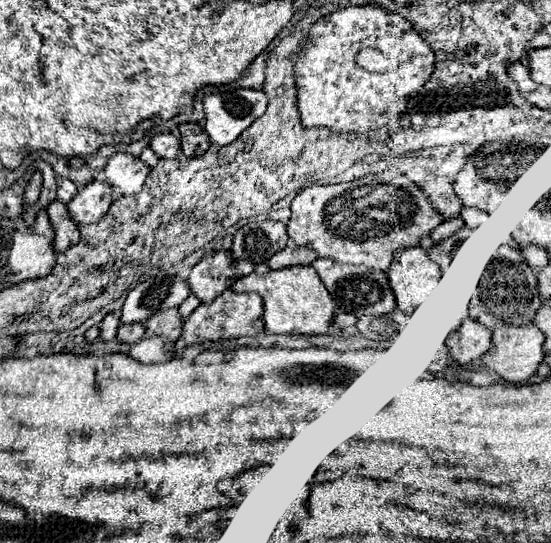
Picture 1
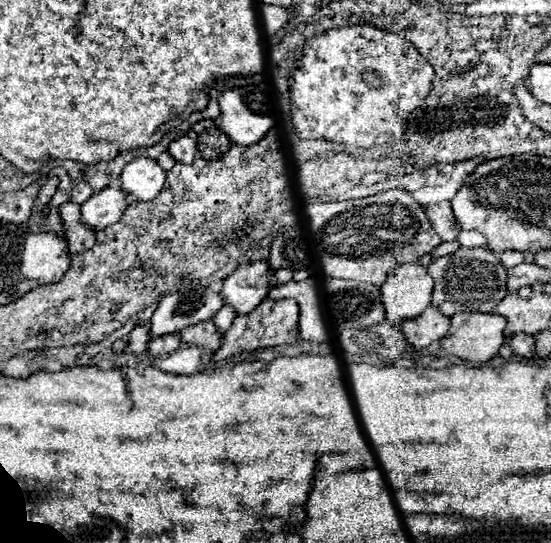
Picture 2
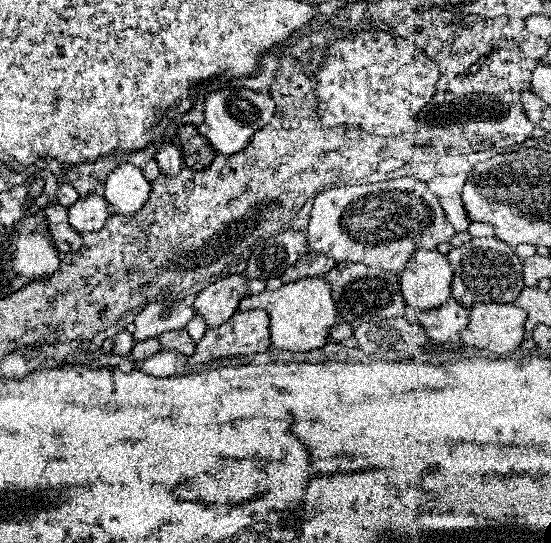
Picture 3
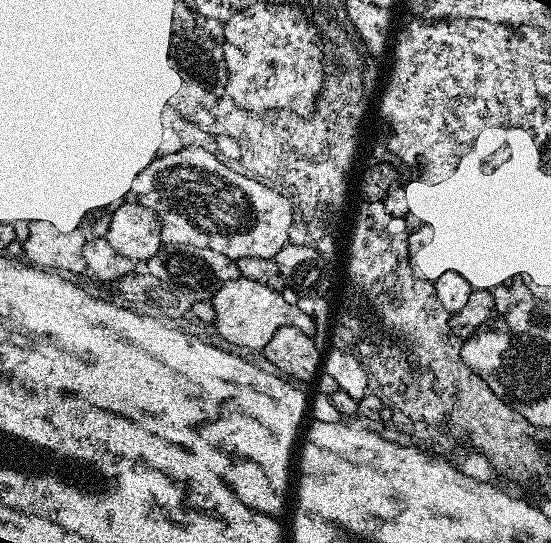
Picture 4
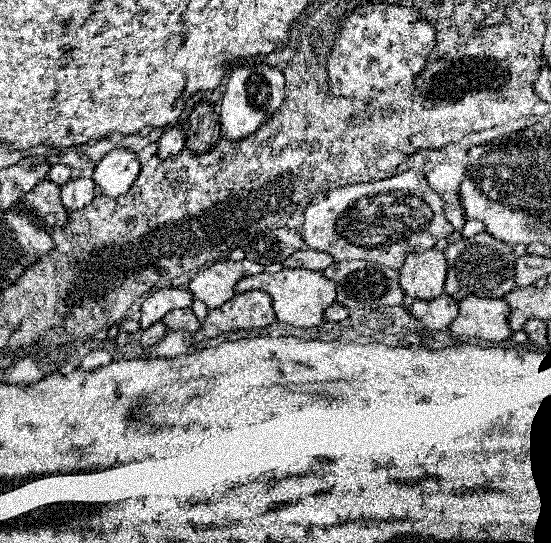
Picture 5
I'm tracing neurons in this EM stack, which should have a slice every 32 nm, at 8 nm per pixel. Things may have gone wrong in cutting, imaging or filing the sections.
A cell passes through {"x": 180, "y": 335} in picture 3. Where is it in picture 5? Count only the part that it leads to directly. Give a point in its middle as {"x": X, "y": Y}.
{"x": 182, "y": 319}

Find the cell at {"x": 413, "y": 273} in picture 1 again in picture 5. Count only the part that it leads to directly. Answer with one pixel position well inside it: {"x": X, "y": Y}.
{"x": 424, "y": 273}

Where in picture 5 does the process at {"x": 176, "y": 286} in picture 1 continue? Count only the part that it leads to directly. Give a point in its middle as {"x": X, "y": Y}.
{"x": 166, "y": 300}

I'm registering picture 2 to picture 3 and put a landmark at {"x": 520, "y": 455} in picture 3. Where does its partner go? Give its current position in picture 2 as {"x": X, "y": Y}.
{"x": 514, "y": 457}

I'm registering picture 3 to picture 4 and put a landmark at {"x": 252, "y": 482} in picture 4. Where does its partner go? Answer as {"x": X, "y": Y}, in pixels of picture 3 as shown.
{"x": 239, "y": 479}

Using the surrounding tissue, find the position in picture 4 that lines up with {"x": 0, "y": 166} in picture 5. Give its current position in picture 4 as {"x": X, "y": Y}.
{"x": 539, "y": 293}

